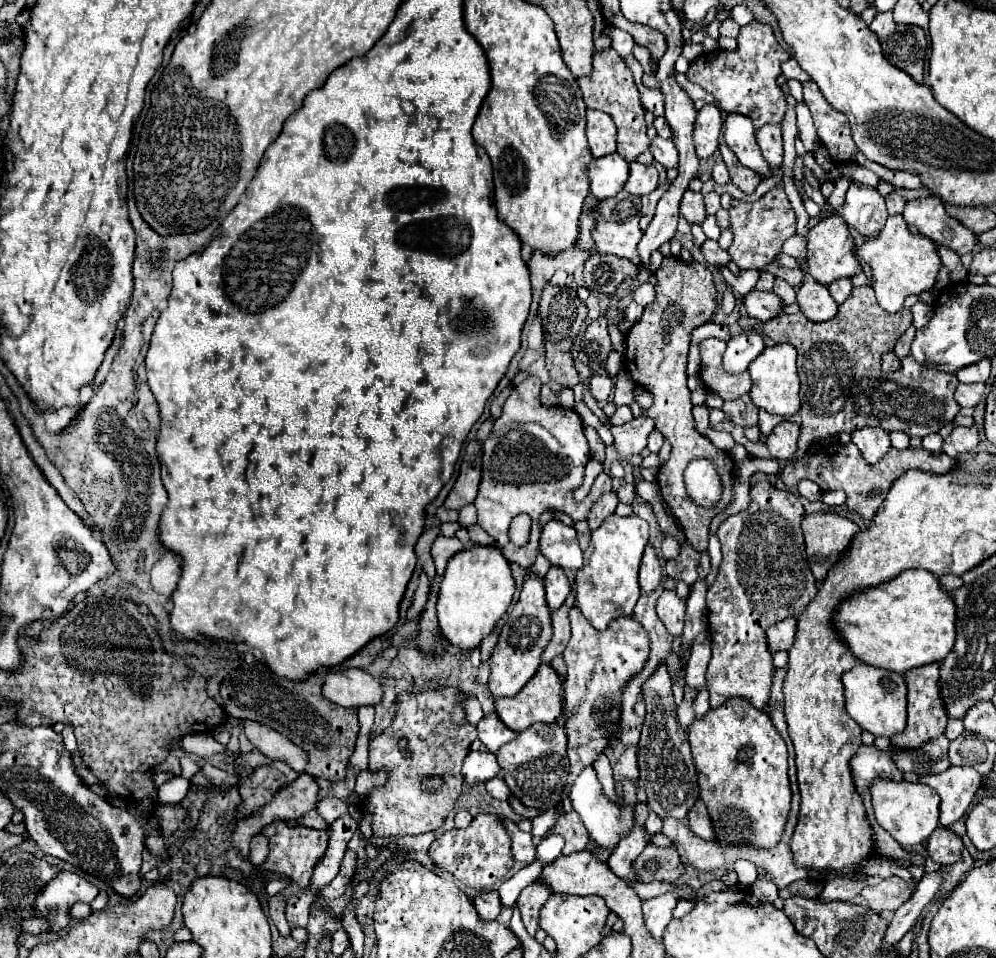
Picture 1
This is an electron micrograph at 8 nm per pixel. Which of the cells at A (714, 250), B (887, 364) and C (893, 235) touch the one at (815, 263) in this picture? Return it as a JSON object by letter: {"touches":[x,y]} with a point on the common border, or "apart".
{"A":"apart","B":"apart","C":{"touches":[858,258]}}

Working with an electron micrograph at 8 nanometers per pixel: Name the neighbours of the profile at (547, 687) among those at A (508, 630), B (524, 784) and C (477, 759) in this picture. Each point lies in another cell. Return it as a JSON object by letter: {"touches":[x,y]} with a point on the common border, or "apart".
{"A":{"touches":[522,687]},"B":{"touches":[536,723]},"C":"apart"}

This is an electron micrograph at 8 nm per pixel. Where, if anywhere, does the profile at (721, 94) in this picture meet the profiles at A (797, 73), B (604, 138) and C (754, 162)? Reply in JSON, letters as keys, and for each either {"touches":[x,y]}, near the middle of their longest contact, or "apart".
{"A":{"touches":[782,63]},"B":"apart","C":{"touches":[744,115]}}

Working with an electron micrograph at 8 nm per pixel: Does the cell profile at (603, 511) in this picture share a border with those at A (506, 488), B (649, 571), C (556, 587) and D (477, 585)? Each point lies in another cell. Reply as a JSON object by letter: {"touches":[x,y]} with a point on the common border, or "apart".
{"A":{"touches":[597,499]},"B":"apart","C":"apart","D":"apart"}

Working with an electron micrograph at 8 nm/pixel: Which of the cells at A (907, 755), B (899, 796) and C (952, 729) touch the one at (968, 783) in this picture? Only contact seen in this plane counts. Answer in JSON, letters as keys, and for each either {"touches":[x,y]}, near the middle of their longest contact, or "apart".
{"A":{"touches":[935,773]},"B":{"touches":[938,796]},"C":"apart"}

